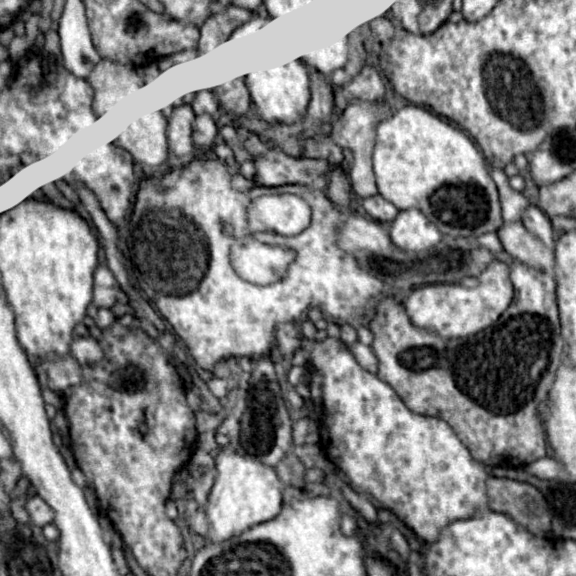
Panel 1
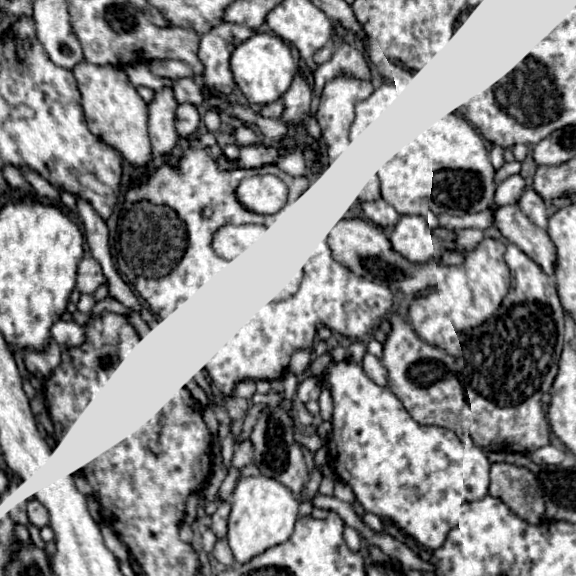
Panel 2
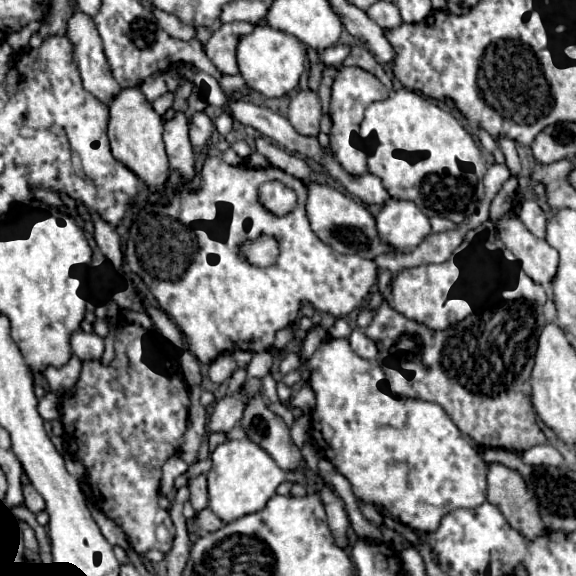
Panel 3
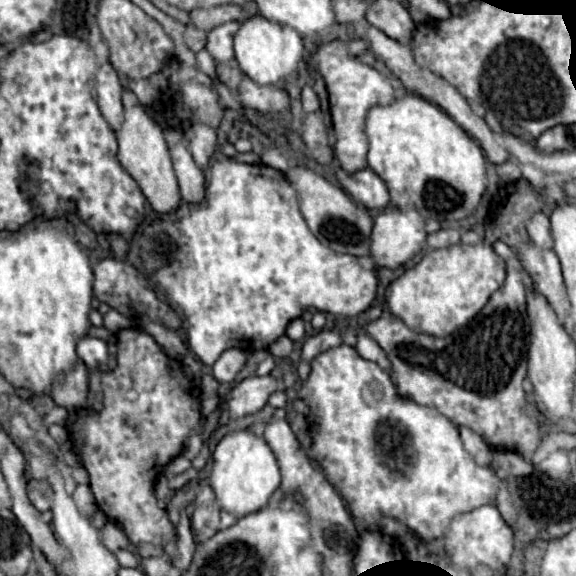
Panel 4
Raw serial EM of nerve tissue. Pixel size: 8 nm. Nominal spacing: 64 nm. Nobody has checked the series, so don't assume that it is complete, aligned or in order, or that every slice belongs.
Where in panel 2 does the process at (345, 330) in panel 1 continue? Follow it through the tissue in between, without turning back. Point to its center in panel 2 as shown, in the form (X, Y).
(356, 353)

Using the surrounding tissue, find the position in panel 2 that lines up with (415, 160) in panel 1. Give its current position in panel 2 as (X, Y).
(418, 165)

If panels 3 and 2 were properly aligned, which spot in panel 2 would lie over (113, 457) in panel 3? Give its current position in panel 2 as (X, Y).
(128, 482)

